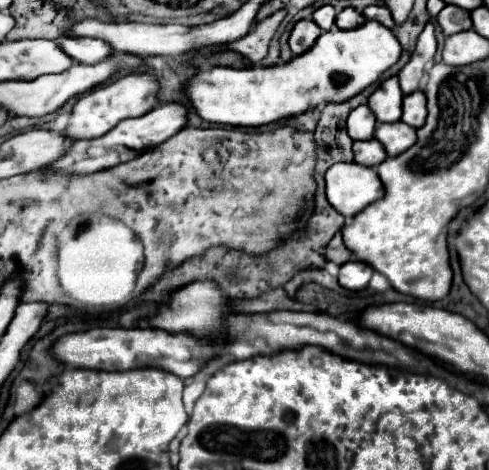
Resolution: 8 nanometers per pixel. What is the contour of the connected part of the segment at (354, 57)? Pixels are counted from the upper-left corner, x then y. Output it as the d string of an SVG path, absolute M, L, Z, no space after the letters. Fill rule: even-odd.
M366 21L356 29L330 29L320 35L316 45L304 55L292 59L286 65L274 67L252 67L252 63L232 51L196 51L186 65L190 67L212 67L202 69L184 83L184 93L190 107L200 119L210 123L234 125L234 127L260 127L274 123L284 117L304 113L306 109L318 107L322 103L338 103L350 99L368 85L372 85L386 69L390 69L400 59L402 47L394 33L378 21ZM250 67L250 69L234 69Z

